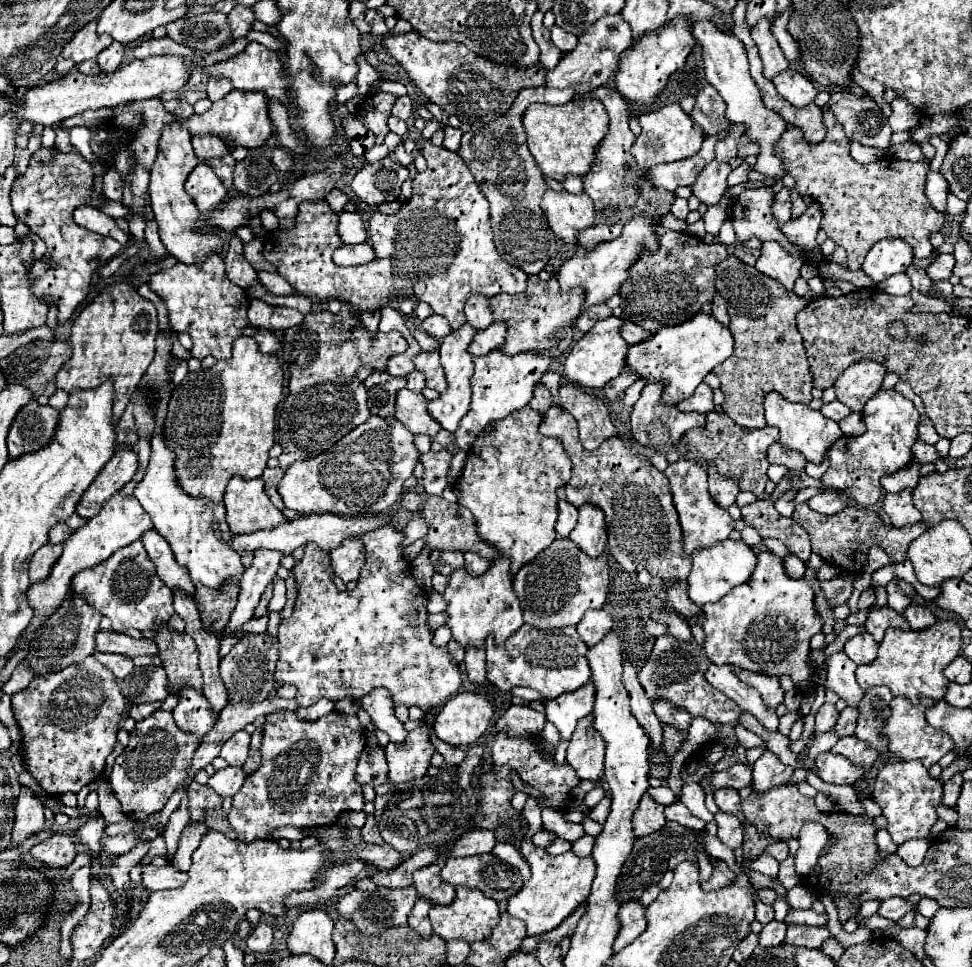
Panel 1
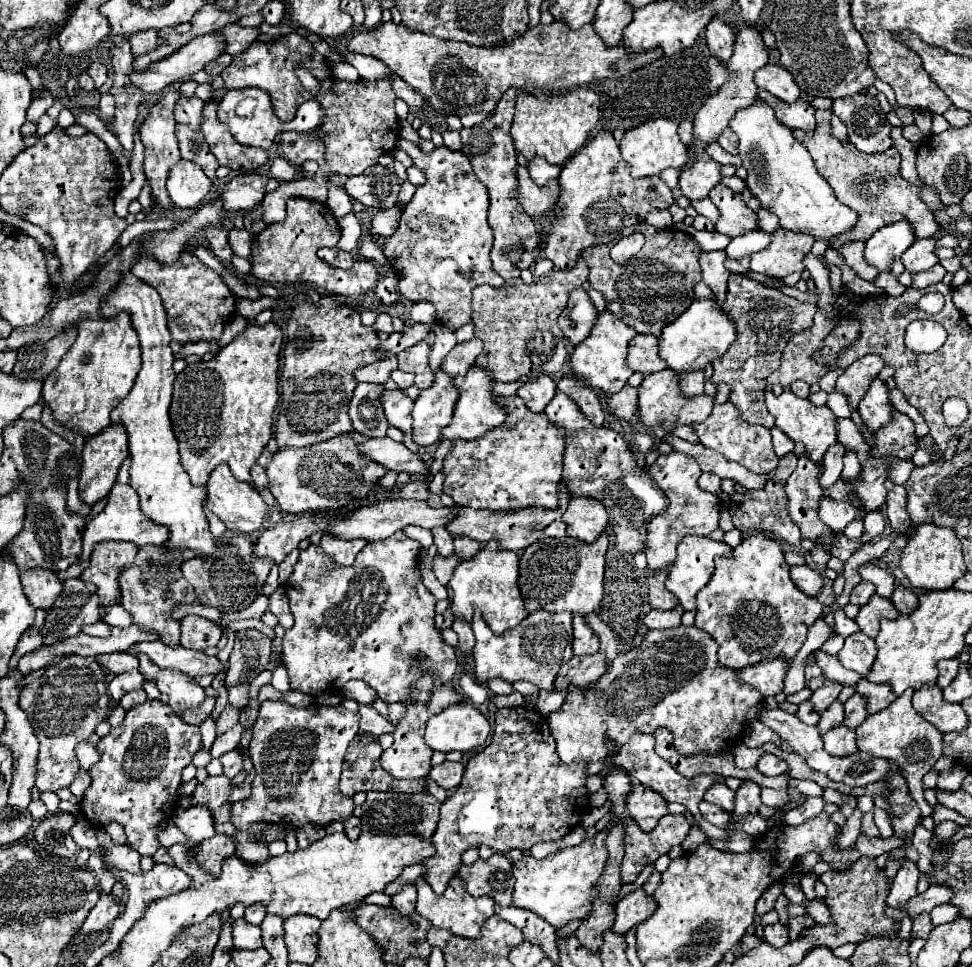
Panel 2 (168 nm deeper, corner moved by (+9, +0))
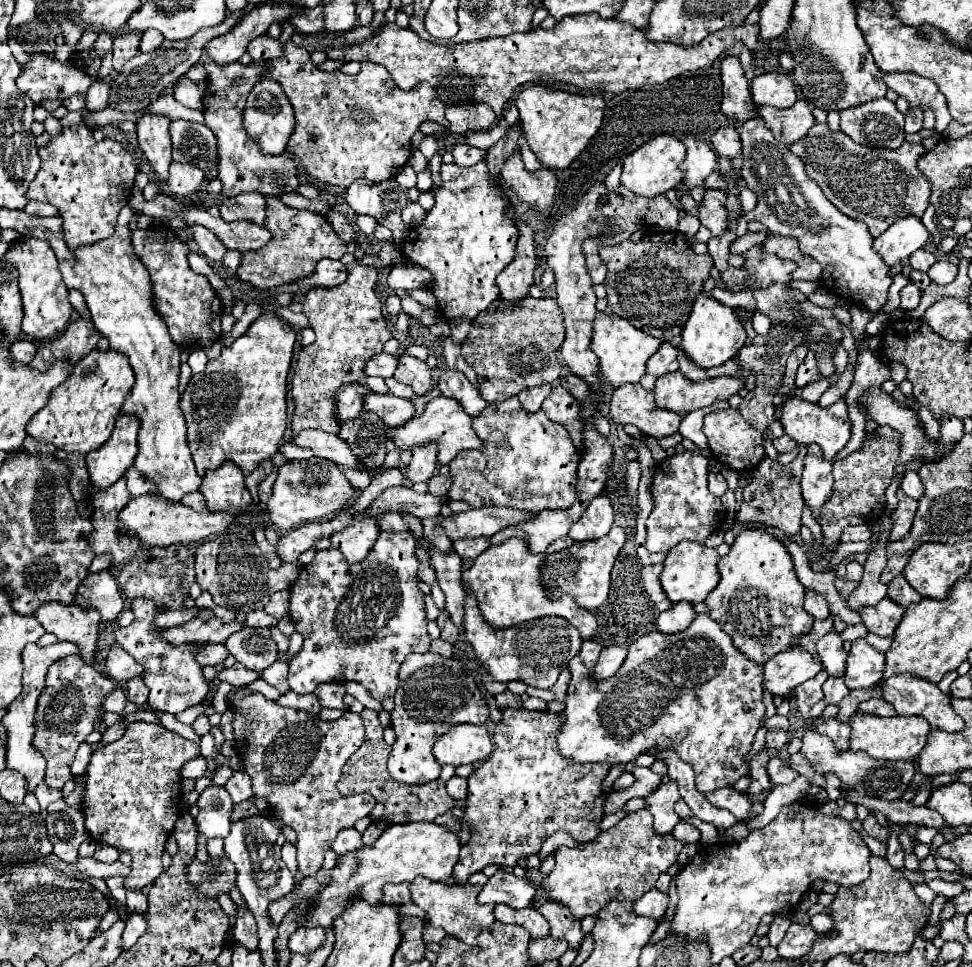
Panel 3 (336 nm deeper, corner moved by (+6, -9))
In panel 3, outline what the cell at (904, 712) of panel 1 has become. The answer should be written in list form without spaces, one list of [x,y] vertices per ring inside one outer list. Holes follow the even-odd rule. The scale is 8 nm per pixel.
[[[855,714],[851,718],[851,750],[853,752],[867,752],[871,758],[879,760],[905,760],[917,762],[917,756],[927,744],[927,734],[931,726],[921,716],[891,716],[891,718],[877,718],[869,714]]]

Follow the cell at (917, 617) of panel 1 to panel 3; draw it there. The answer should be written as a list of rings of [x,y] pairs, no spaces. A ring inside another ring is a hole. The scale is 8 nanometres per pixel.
[[[897,576],[887,584],[887,596],[901,606],[909,606],[909,604],[915,604],[921,600],[921,596],[917,596],[917,592],[913,592],[913,588],[909,588],[909,584],[903,576]]]

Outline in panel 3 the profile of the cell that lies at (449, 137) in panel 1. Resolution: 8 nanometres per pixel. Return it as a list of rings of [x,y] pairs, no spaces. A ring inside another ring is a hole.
[[[457,144],[451,150],[451,154],[455,158],[455,164],[459,164],[459,166],[473,166],[485,156],[485,150],[479,150],[479,148],[473,148],[473,146],[467,146],[467,144]]]

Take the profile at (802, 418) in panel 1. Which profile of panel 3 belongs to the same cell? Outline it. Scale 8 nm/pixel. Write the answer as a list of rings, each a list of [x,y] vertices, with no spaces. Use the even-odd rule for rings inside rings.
[[[799,396],[789,398],[781,408],[781,424],[785,428],[785,434],[791,436],[795,442],[805,444],[805,446],[819,444],[823,450],[823,458],[829,462],[837,456],[837,452],[847,444],[847,440],[851,436],[851,420],[849,420],[847,406],[843,400],[837,400],[829,408],[819,408],[817,404],[807,402]]]

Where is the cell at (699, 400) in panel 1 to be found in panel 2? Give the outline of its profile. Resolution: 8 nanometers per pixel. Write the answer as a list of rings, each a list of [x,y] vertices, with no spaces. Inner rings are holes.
[[[698,369],[698,371],[690,371],[690,373],[680,375],[680,387],[686,397],[700,395],[704,391],[704,373]]]

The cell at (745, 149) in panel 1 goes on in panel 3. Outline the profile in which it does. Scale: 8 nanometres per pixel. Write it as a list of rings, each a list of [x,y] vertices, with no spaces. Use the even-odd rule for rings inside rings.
[[[719,128],[711,136],[711,144],[715,152],[723,158],[733,158],[741,152],[741,140],[735,128]]]

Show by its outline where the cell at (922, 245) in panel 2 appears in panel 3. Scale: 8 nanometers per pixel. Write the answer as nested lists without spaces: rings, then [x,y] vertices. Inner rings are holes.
[[[925,248],[913,252],[911,258],[909,258],[909,266],[911,266],[913,270],[921,270],[921,272],[927,272],[927,270],[933,266],[933,262],[935,262],[933,252],[929,252],[929,250],[925,250]]]

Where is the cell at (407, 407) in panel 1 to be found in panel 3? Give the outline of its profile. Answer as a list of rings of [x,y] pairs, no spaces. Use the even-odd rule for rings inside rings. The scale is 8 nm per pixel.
[[[371,394],[365,396],[365,410],[375,412],[389,428],[399,428],[413,418],[413,402],[397,398],[391,394]]]

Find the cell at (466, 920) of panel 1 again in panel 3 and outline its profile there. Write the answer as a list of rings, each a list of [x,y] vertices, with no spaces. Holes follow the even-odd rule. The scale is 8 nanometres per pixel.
[[[417,878],[411,882],[411,896],[413,902],[425,910],[427,922],[433,926],[443,928],[447,934],[459,938],[465,944],[477,944],[477,936],[481,930],[489,928],[495,922],[493,904],[479,904],[477,894],[481,886],[473,884],[447,884],[447,882],[431,882],[425,878]]]

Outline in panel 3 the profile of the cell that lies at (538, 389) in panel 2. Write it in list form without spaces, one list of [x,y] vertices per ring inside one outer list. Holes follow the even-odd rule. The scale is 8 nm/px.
[[[541,384],[535,388],[525,388],[517,398],[527,412],[537,412],[537,410],[541,410],[541,404],[543,404],[545,396],[549,396],[549,392],[551,392],[551,386]]]

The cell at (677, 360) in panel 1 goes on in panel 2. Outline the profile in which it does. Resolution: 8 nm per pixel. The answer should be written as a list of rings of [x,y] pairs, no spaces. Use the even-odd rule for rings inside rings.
[[[696,299],[674,323],[666,325],[666,331],[662,331],[660,355],[676,373],[704,369],[708,363],[722,357],[734,339],[736,327],[726,317],[726,313],[722,313],[722,309],[710,299]]]

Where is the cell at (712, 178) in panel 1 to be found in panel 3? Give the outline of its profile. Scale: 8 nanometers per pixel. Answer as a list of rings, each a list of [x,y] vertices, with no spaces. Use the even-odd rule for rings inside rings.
[[[685,138],[683,144],[687,146],[687,156],[679,164],[679,168],[683,172],[683,182],[679,188],[689,194],[695,186],[705,188],[707,176],[717,170],[717,156],[715,156],[713,148],[701,140]]]

